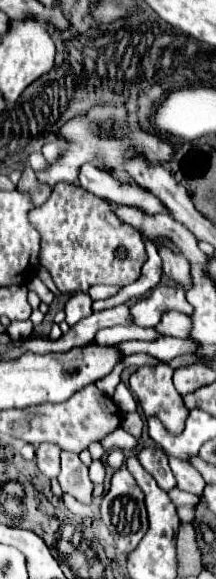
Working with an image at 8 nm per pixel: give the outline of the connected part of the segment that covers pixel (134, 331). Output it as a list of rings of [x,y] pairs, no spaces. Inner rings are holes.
[[[117,325],[111,329],[101,329],[95,335],[95,341],[101,345],[115,345],[119,341],[127,341],[127,339],[139,339],[139,341],[153,341],[159,335],[153,329],[143,329],[137,325]]]

